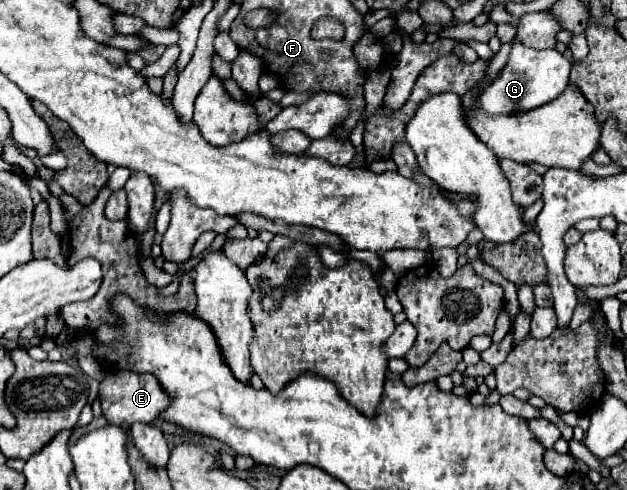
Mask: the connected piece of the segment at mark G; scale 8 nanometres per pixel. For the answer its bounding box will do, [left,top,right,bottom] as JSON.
[478,42,572,116]

